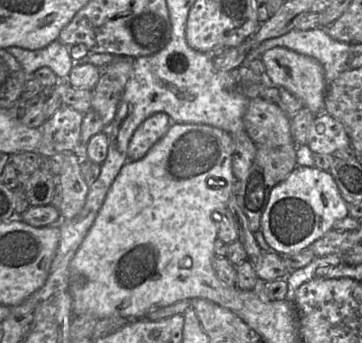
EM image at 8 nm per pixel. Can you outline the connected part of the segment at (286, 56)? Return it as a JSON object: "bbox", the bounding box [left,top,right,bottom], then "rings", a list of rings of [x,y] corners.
{"bbox":[260,47,327,116],"rings":[[[284,47],[267,50],[260,57],[266,68],[268,81],[278,88],[282,87],[300,99],[304,107],[316,116],[325,112],[327,84],[321,64],[314,58],[299,54]]]}

